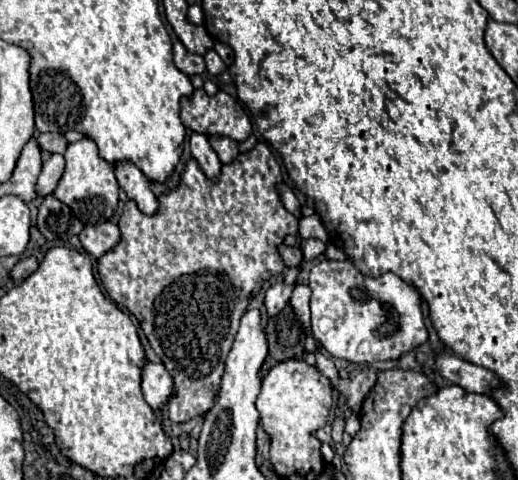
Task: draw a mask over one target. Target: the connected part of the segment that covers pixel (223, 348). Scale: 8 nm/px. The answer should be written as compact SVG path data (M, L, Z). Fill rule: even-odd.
M259 142L253 150L245 152L245 154L239 154L231 164L223 164L221 166L221 174L217 180L209 180L203 170L199 168L197 160L195 158L189 158L185 162L185 168L179 176L179 186L163 192L157 200L159 200L159 210L157 214L153 216L147 216L143 214L137 204L133 200L129 200L125 204L125 210L119 218L119 228L121 228L121 242L117 244L117 248L113 252L107 252L99 258L99 278L101 278L101 284L105 286L107 294L111 296L111 300L119 306L119 308L127 308L141 324L151 348L155 350L155 354L161 358L161 362L165 364L165 368L169 370L169 374L173 376L173 396L167 400L167 404L163 406L163 416L169 418L173 424L181 424L181 422L187 422L199 414L205 414L211 410L213 406L213 400L215 400L215 394L219 392L219 384L221 384L221 376L223 376L223 370L225 370L225 358L231 350L231 344L233 344L233 338L239 330L239 320L243 316L243 312L247 310L251 298L261 290L261 284L265 280L269 280L271 276L279 276L285 268L281 256L279 256L279 250L277 246L283 242L283 238L287 234L297 234L297 218L285 210L285 206L281 204L281 198L279 194L275 192L275 184L281 182L281 170L279 170L279 164L275 162L269 146L265 142Z

